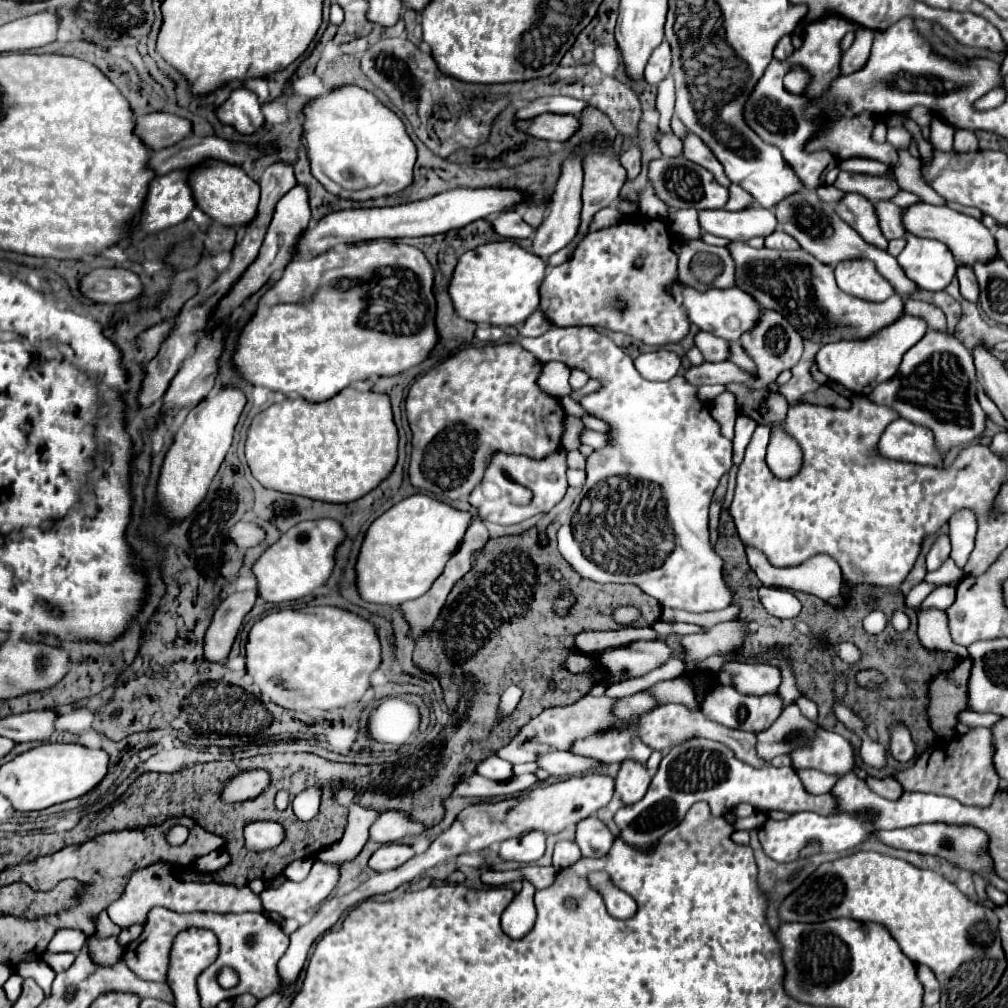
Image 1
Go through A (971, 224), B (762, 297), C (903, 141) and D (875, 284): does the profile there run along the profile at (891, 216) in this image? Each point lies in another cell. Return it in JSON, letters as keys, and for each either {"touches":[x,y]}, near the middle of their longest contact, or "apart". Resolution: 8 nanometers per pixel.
{"A":{"touches":[902,221]},"B":"apart","C":"apart","D":"apart"}

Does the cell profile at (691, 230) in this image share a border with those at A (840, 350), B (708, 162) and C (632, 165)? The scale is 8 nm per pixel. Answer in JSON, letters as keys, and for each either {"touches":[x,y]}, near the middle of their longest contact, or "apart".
{"A":"apart","B":"apart","C":"apart"}

